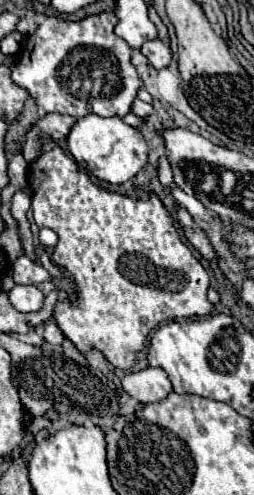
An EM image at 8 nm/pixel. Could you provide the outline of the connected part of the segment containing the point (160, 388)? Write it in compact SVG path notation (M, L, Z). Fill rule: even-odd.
M145 367L141 371L127 373L121 383L123 389L131 397L137 397L141 403L161 401L173 391L169 375L161 367Z

